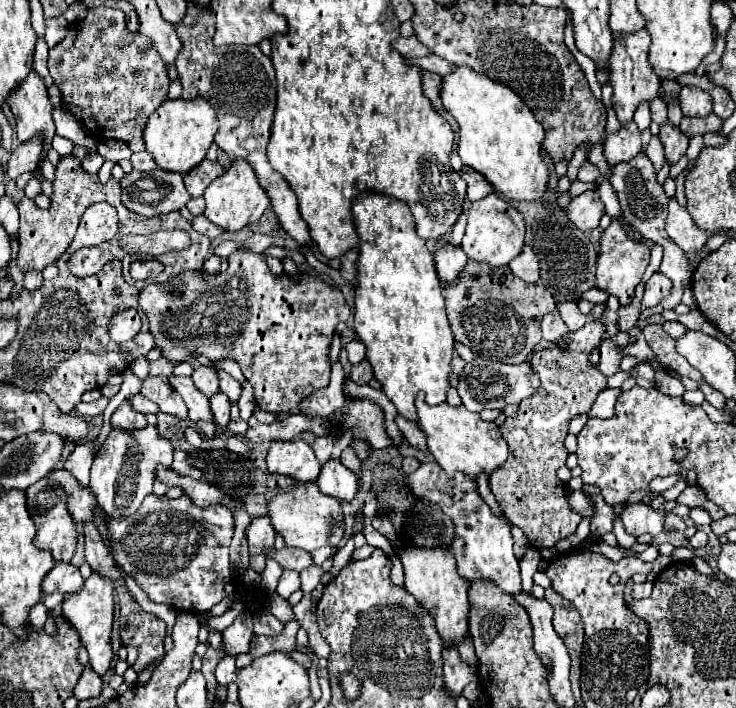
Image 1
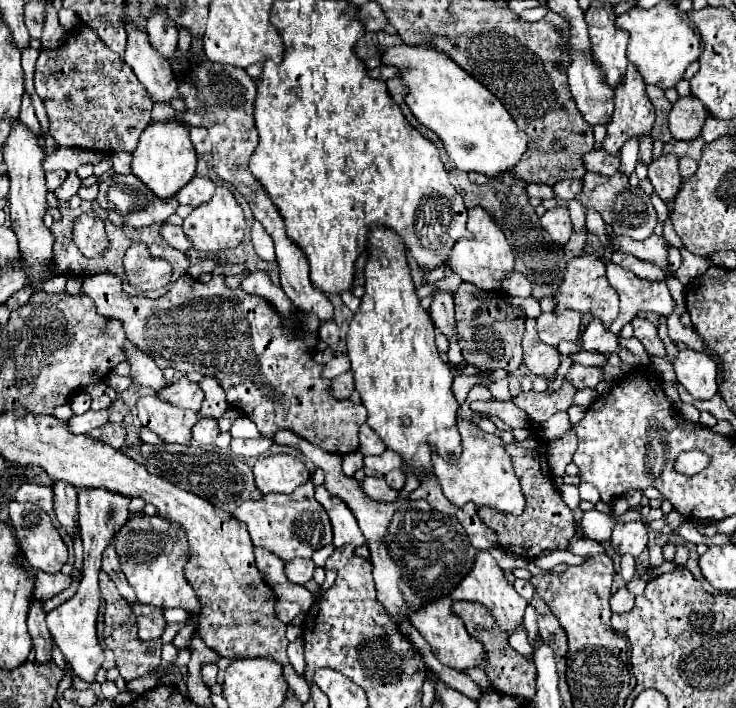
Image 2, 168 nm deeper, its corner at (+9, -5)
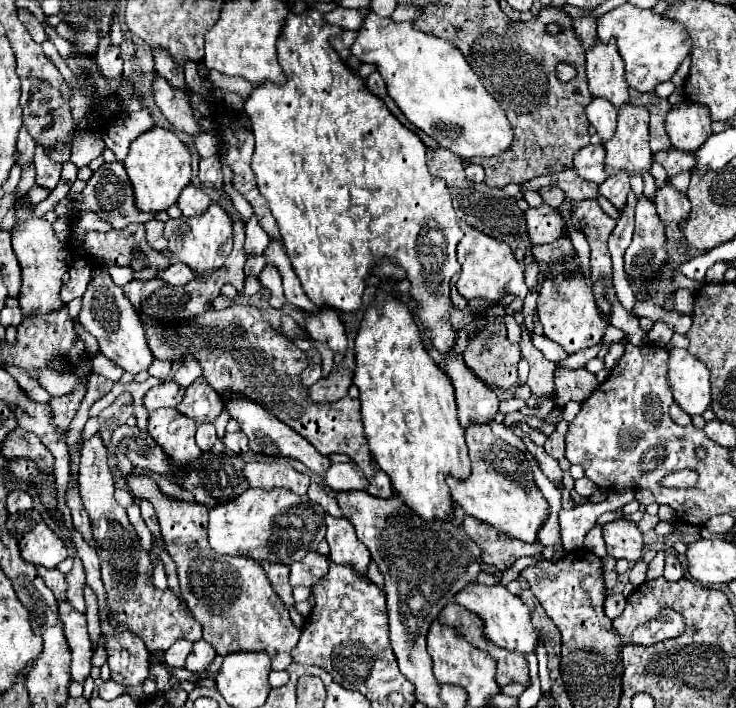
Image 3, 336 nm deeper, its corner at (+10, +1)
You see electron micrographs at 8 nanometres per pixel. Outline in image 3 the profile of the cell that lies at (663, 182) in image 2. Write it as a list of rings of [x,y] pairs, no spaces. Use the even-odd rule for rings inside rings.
[[[669,180],[655,190],[655,206],[657,214],[663,222],[683,222],[691,210],[691,202],[685,192],[679,192]]]

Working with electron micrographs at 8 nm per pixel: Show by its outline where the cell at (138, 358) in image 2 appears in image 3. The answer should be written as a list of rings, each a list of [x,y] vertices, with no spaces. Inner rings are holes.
[[[97,276],[95,280],[89,282],[87,292],[83,294],[83,308],[79,312],[79,322],[89,334],[97,338],[101,354],[119,364],[125,372],[139,374],[149,370],[149,366],[153,364],[155,358],[147,348],[143,324],[137,312],[133,310],[131,302],[125,298],[123,290],[117,284],[113,284],[109,276]]]

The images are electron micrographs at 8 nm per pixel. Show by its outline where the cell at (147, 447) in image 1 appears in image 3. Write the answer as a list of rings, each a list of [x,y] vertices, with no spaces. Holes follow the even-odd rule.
[[[67,600],[59,602],[59,616],[63,622],[63,632],[67,644],[71,648],[71,678],[75,682],[83,682],[91,670],[93,658],[93,642],[87,632],[87,618],[85,614],[73,610]]]

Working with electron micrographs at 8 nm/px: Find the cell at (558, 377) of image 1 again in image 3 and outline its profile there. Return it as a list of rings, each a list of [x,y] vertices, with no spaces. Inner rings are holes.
[[[467,516],[463,520],[463,528],[481,546],[483,564],[493,564],[501,570],[509,568],[509,564],[513,564],[521,556],[537,556],[543,550],[543,544],[539,540],[529,544],[517,538],[505,538],[505,534],[497,534],[493,526],[485,526],[473,516]]]

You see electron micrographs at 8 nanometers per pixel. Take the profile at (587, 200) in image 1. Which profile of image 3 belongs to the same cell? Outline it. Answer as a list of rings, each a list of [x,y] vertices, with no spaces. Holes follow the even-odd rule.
[[[545,204],[529,208],[525,212],[525,220],[533,244],[549,244],[565,234],[565,220],[557,208]]]

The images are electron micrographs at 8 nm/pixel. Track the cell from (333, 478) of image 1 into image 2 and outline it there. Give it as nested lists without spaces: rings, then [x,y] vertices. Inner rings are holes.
[[[324,486],[316,488],[316,500],[324,506],[324,510],[330,516],[332,532],[334,532],[332,544],[336,548],[346,546],[346,544],[360,548],[366,544],[366,538],[362,536],[362,530],[358,528],[354,514],[346,508],[346,504],[342,504],[342,500],[334,500],[334,496],[330,496]]]

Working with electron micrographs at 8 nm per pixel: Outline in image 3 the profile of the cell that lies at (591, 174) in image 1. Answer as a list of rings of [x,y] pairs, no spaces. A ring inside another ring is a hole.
[[[549,186],[545,190],[539,190],[539,194],[543,196],[543,202],[553,208],[557,208],[565,200],[565,194],[561,194],[561,190],[557,190],[557,186]]]

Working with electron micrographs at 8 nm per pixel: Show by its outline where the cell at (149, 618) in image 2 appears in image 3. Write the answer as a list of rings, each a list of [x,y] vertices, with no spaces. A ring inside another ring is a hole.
[[[97,434],[83,442],[81,448],[81,468],[79,468],[79,496],[91,518],[93,538],[97,540],[97,554],[101,560],[101,578],[107,588],[107,602],[111,610],[111,622],[121,622],[131,632],[135,632],[147,646],[149,652],[167,650],[177,638],[187,638],[197,642],[201,638],[201,626],[189,616],[177,596],[167,590],[161,592],[151,584],[153,564],[147,552],[141,548],[139,538],[127,520],[125,508],[121,508],[113,498],[113,476],[107,464],[107,448]]]

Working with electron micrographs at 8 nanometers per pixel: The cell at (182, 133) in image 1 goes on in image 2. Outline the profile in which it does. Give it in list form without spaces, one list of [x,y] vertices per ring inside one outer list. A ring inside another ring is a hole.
[[[152,122],[146,132],[142,132],[132,156],[132,174],[138,176],[160,200],[176,196],[176,192],[194,178],[196,152],[190,142],[190,132],[182,122]]]

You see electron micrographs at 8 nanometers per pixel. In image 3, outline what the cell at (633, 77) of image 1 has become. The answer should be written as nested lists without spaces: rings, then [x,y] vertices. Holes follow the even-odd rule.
[[[633,104],[621,106],[617,130],[609,142],[603,142],[603,146],[607,152],[605,170],[609,176],[619,170],[649,170],[653,156],[649,150],[649,110]]]

